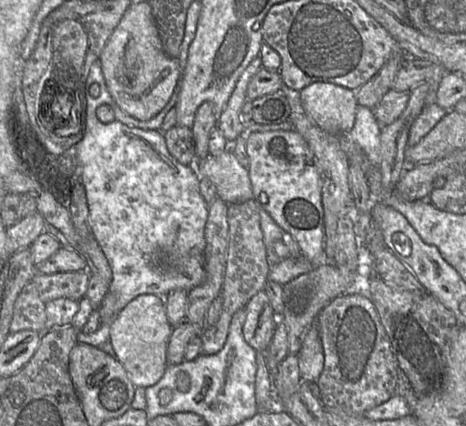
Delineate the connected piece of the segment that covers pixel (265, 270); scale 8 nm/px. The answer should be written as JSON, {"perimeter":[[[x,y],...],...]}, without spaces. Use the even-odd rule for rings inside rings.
{"perimeter":[[[254,199],[228,204],[228,247],[220,293],[222,309],[218,321],[210,327],[205,327],[200,334],[202,340],[201,355],[213,355],[222,349],[233,315],[240,308],[244,308],[252,296],[263,290],[269,277],[269,262],[260,227],[259,207],[260,205]]]}

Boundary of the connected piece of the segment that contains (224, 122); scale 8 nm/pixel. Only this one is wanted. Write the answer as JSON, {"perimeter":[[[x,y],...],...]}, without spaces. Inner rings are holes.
{"perimeter":[[[260,57],[250,62],[237,80],[226,106],[218,116],[217,127],[229,144],[233,143],[239,135],[245,133],[244,125],[240,120],[240,112],[247,99],[248,83],[261,67]]]}

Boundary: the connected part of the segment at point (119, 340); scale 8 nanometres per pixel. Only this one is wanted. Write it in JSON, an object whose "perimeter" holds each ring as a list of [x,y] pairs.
{"perimeter":[[[154,294],[137,296],[113,320],[109,338],[117,359],[135,387],[153,386],[164,375],[167,368],[167,344],[172,329],[166,316],[164,297]]]}

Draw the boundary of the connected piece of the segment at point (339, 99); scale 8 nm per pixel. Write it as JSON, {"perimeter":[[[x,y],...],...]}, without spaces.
{"perimeter":[[[315,82],[299,91],[302,106],[309,118],[334,135],[349,133],[355,121],[355,92],[345,87]]]}

